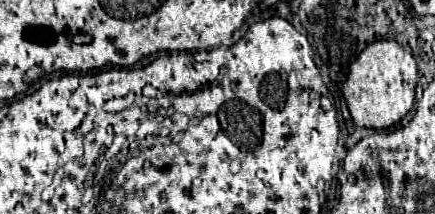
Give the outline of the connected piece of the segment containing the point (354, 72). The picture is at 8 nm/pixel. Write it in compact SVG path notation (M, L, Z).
M397 41L371 43L349 67L349 75L343 83L343 97L357 127L389 129L399 123L413 107L417 85L417 63Z

